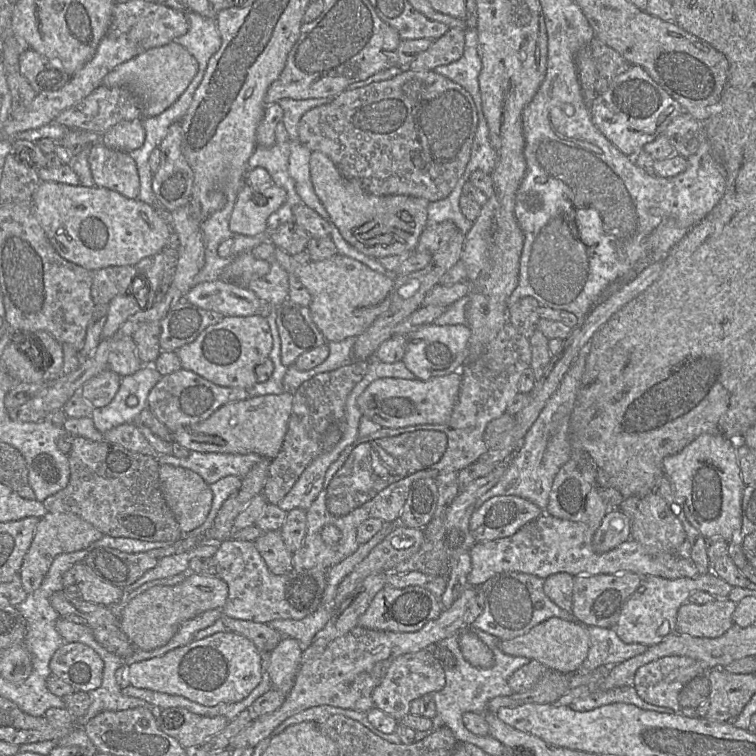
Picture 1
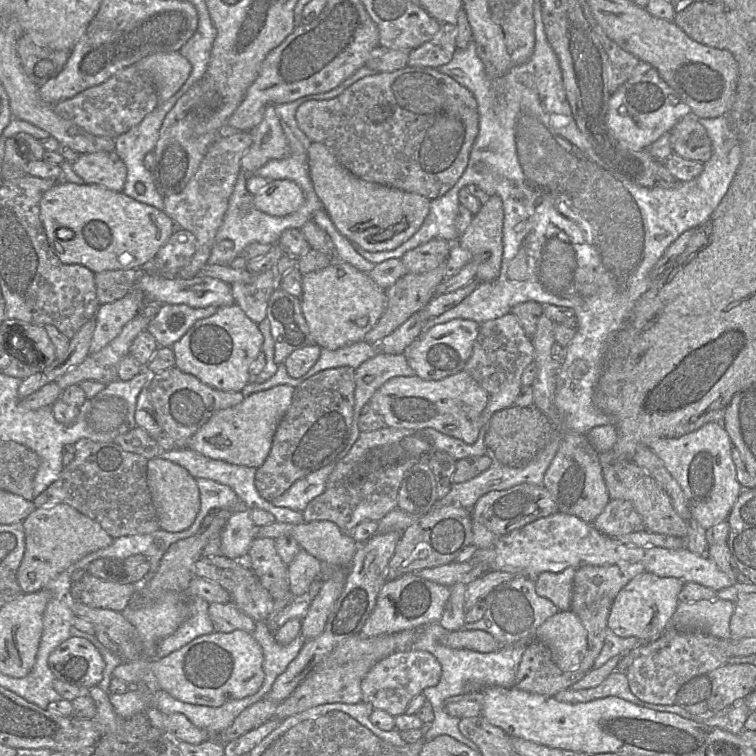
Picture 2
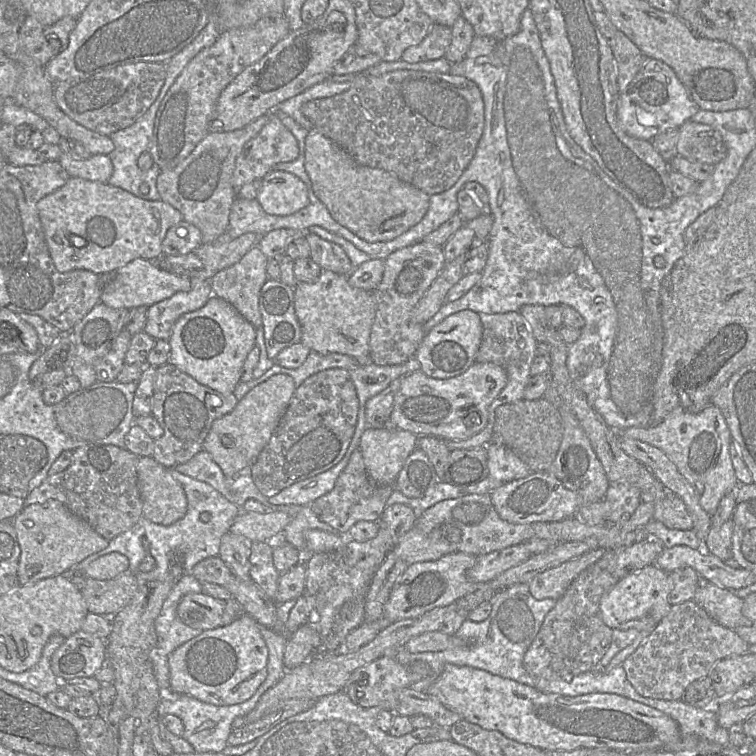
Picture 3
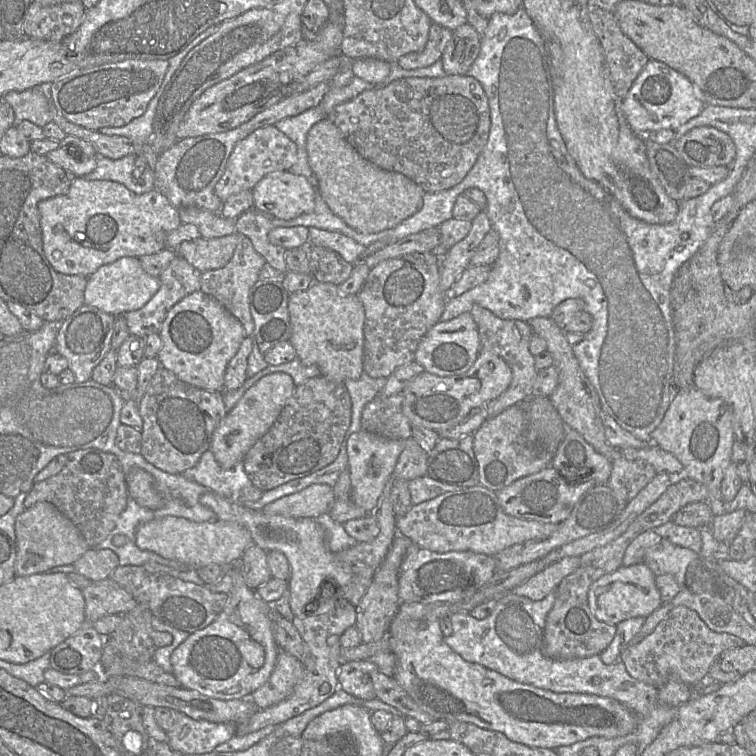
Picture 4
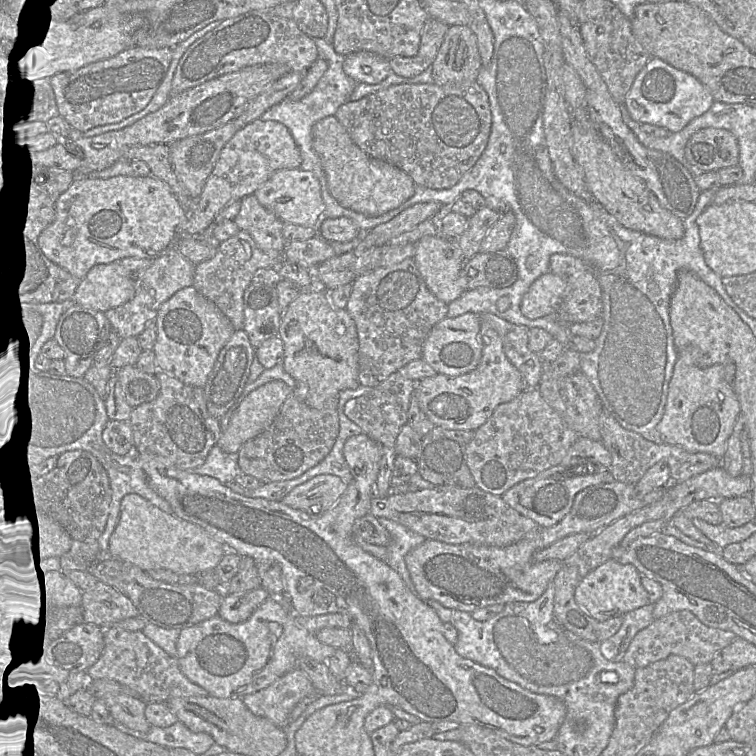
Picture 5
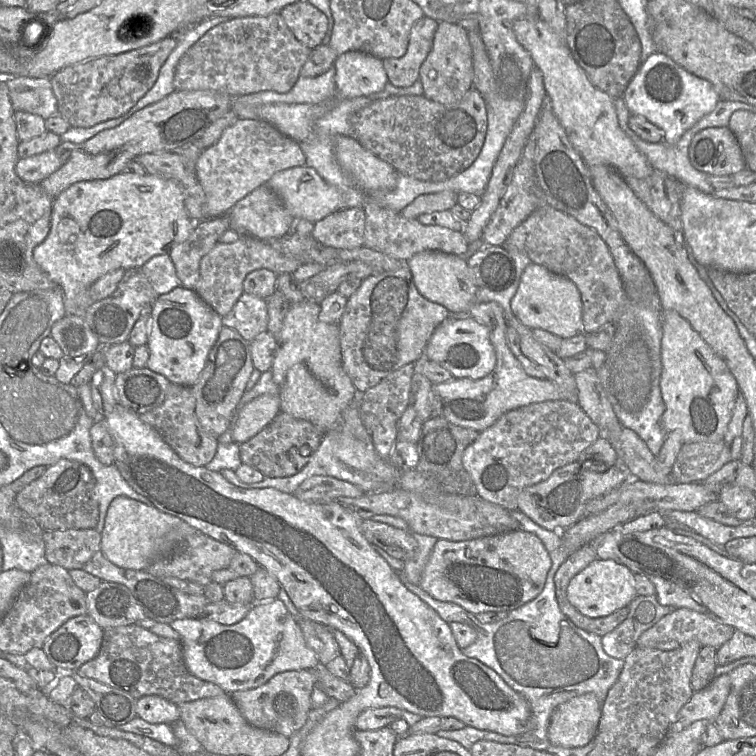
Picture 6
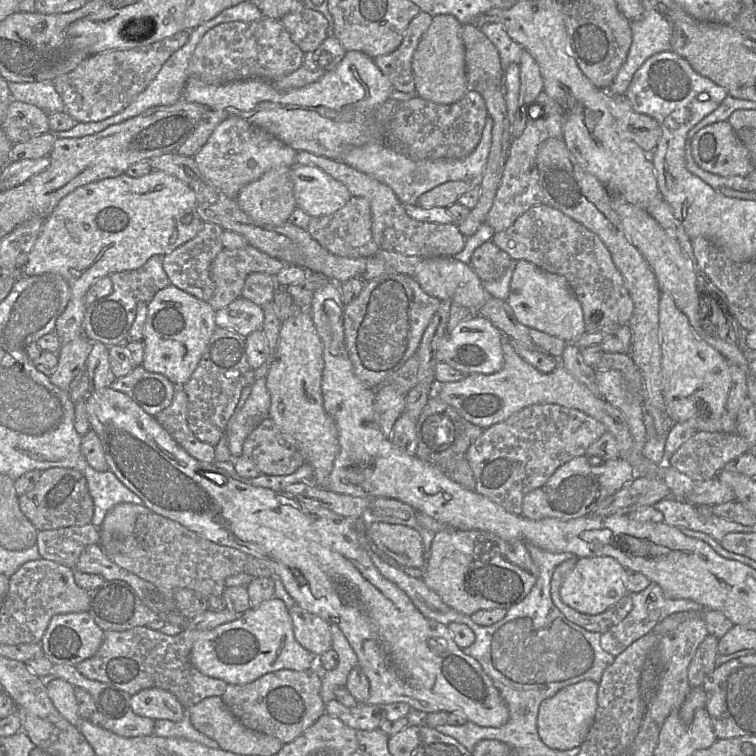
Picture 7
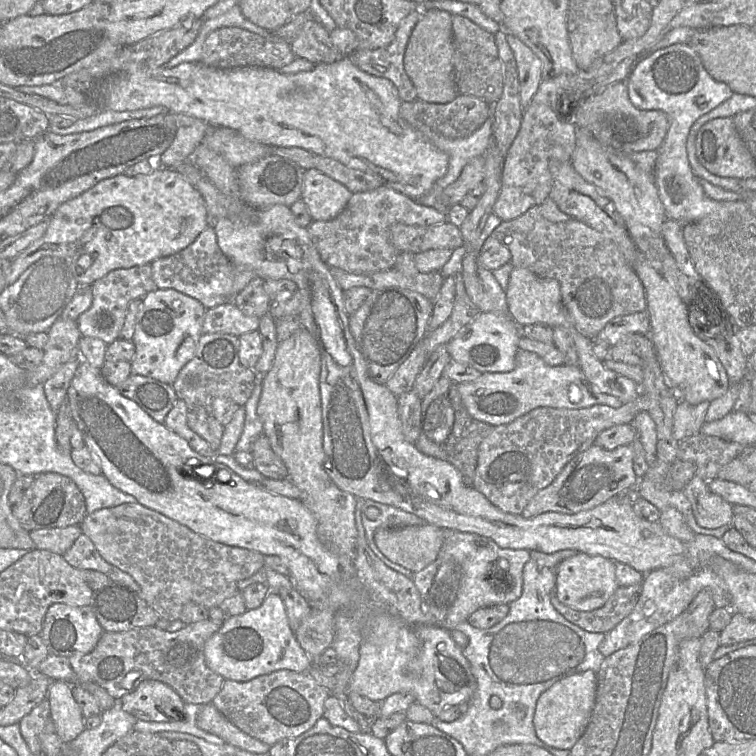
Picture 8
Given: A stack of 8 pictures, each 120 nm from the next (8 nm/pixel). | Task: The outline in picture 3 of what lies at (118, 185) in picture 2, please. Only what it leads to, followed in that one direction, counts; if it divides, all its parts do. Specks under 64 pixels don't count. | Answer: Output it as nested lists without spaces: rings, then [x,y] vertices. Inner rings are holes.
[[[62,153],[58,162],[70,177],[108,183],[113,173],[113,164],[108,155],[91,155],[87,159],[75,159]]]

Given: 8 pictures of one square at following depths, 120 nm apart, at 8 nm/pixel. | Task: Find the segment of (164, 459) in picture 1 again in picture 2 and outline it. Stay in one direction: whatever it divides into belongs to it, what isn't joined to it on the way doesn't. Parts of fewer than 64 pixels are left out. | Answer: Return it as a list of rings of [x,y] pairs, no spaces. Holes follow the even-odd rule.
[[[189,447],[174,449],[171,451],[162,451],[159,457],[182,466],[195,479],[197,478],[211,479],[218,483],[228,485],[235,491],[235,493],[241,500],[244,507],[248,509],[252,508],[264,509],[275,516],[276,522],[290,523],[290,524],[304,523],[302,512],[295,511],[287,507],[277,507],[272,502],[266,500],[264,497],[260,495],[255,485],[255,474],[257,468],[244,466],[244,465],[236,465],[225,462],[223,460],[212,459]]]

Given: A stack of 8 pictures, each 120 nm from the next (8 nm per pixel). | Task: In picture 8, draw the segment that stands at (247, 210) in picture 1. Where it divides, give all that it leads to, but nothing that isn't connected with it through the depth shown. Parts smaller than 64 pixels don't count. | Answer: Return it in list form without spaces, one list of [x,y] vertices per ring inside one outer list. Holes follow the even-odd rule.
[[[316,169],[305,170],[301,199],[313,221],[336,218],[352,196],[344,185]]]

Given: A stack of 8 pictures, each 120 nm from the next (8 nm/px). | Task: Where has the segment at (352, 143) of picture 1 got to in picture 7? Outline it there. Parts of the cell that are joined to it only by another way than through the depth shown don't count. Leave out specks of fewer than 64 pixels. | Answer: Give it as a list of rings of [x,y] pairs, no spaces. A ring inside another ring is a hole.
[[[474,89],[448,105],[414,96],[397,104],[383,127],[380,143],[414,160],[459,160],[469,156],[479,144],[487,117],[484,99]]]

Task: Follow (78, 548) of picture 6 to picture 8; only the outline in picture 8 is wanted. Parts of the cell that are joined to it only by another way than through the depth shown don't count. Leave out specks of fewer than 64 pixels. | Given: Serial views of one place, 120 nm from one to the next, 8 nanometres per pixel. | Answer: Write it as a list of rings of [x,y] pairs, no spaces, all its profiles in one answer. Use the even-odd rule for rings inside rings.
[[[71,525],[33,530],[30,532],[30,538],[37,549],[48,550],[63,556],[81,534],[80,525]]]

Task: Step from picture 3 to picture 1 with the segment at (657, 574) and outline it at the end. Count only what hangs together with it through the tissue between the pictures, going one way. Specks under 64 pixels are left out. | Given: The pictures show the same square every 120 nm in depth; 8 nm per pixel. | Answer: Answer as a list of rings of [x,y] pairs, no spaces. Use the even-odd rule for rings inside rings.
[[[711,570],[697,577],[681,577],[667,579],[660,576],[642,577],[639,588],[623,606],[619,619],[614,627],[618,637],[627,644],[639,643],[652,646],[665,638],[678,634],[676,619],[679,608],[688,601],[689,596],[696,591],[705,591],[717,597],[727,599],[733,586],[720,578]]]

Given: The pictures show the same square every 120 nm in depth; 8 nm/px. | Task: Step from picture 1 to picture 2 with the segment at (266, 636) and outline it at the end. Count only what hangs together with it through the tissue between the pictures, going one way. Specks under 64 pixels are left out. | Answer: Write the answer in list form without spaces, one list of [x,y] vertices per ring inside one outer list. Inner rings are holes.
[[[229,601],[228,603],[210,603],[208,606],[209,617],[214,631],[230,633],[235,630],[243,630],[253,633],[255,621]]]

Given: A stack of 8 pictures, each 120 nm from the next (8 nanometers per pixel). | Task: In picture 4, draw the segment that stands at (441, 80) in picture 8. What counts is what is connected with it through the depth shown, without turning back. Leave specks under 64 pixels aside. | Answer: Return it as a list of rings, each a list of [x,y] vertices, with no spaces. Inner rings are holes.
[[[465,23],[452,31],[452,36],[442,54],[445,75],[466,75],[480,51],[481,36]]]

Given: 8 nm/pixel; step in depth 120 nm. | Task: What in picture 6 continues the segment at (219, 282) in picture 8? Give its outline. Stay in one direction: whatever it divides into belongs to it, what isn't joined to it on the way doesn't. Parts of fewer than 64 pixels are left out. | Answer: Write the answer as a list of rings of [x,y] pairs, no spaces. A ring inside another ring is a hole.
[[[228,215],[195,222],[191,235],[169,253],[181,286],[191,290],[198,283],[202,258],[219,243],[220,237],[230,228]]]

